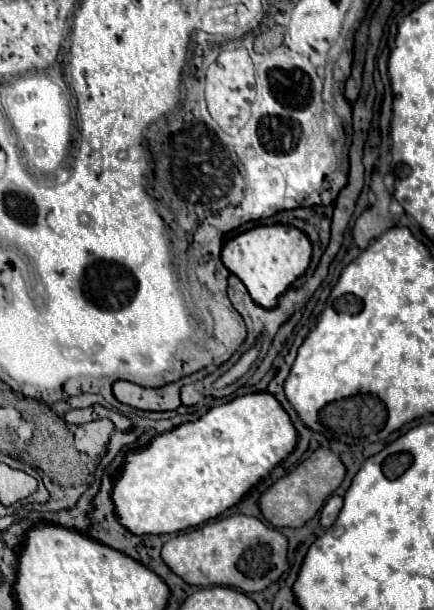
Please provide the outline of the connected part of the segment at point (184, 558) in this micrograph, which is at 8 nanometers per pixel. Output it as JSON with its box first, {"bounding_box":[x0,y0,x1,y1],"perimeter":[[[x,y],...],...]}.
{"bounding_box":[161,515,287,593],"perimeter":[[[231,515],[181,533],[163,545],[161,555],[167,567],[189,585],[227,585],[243,593],[261,591],[287,571],[287,539],[277,529],[247,515]]]}

